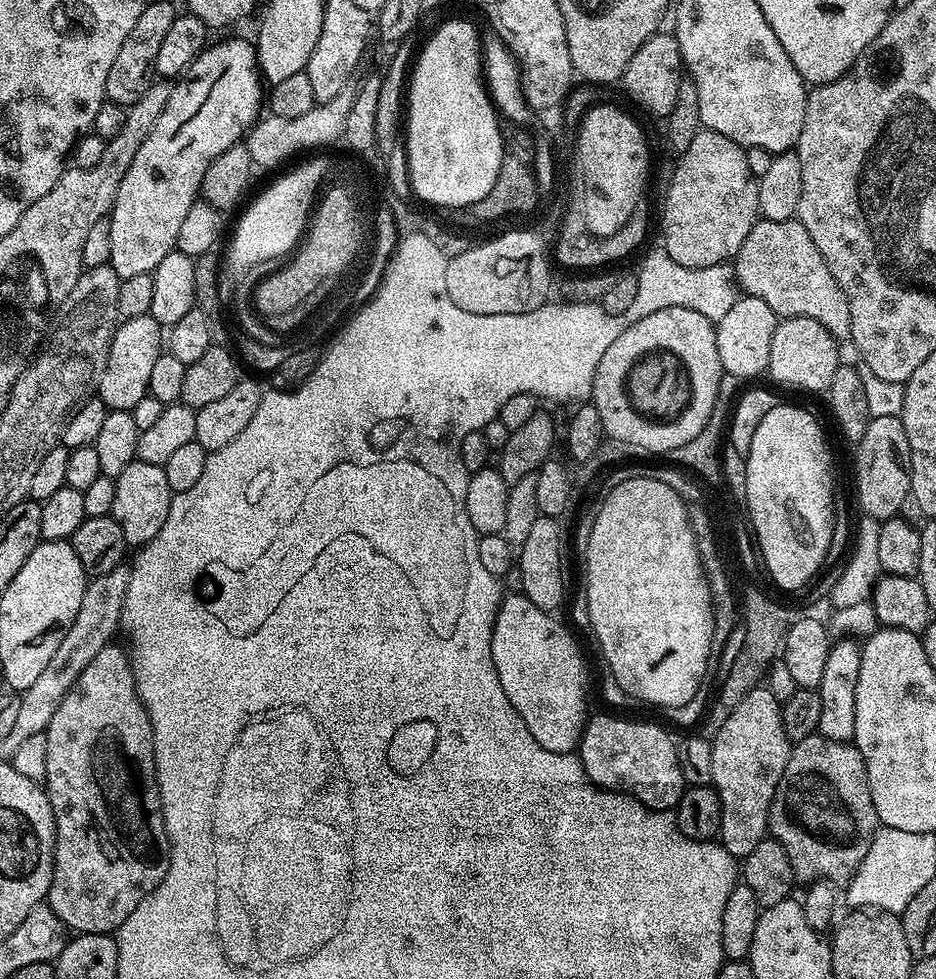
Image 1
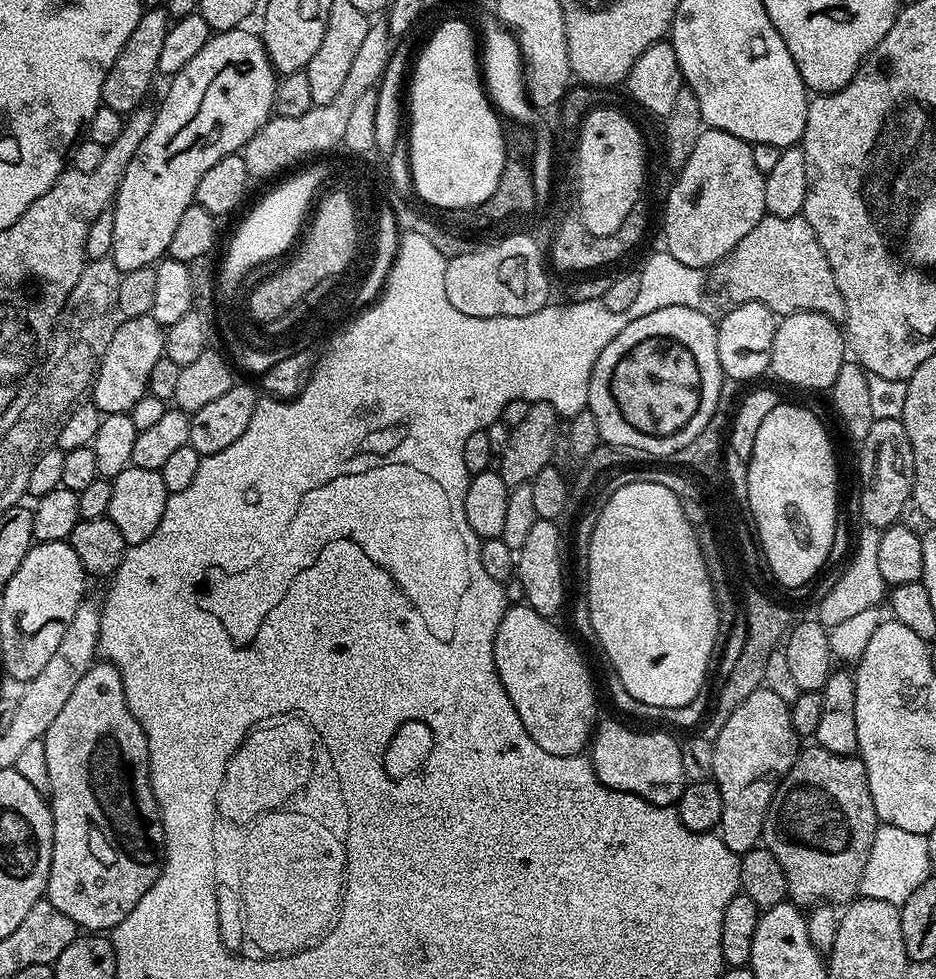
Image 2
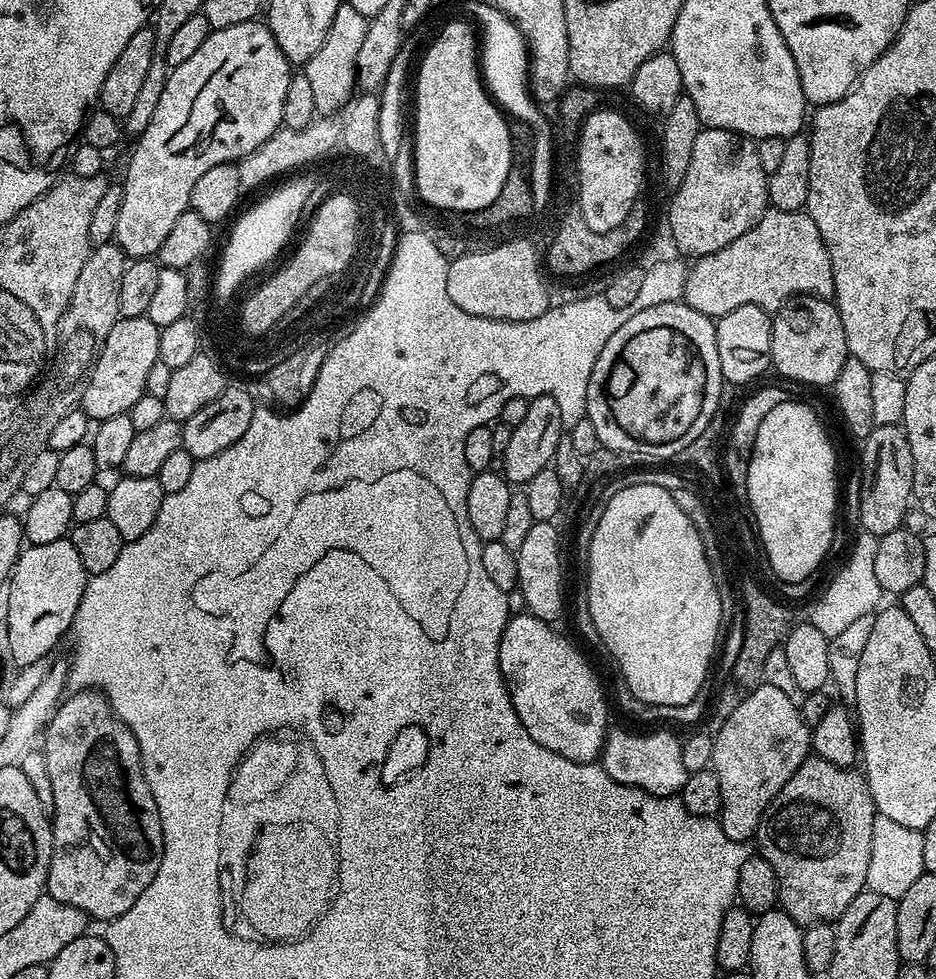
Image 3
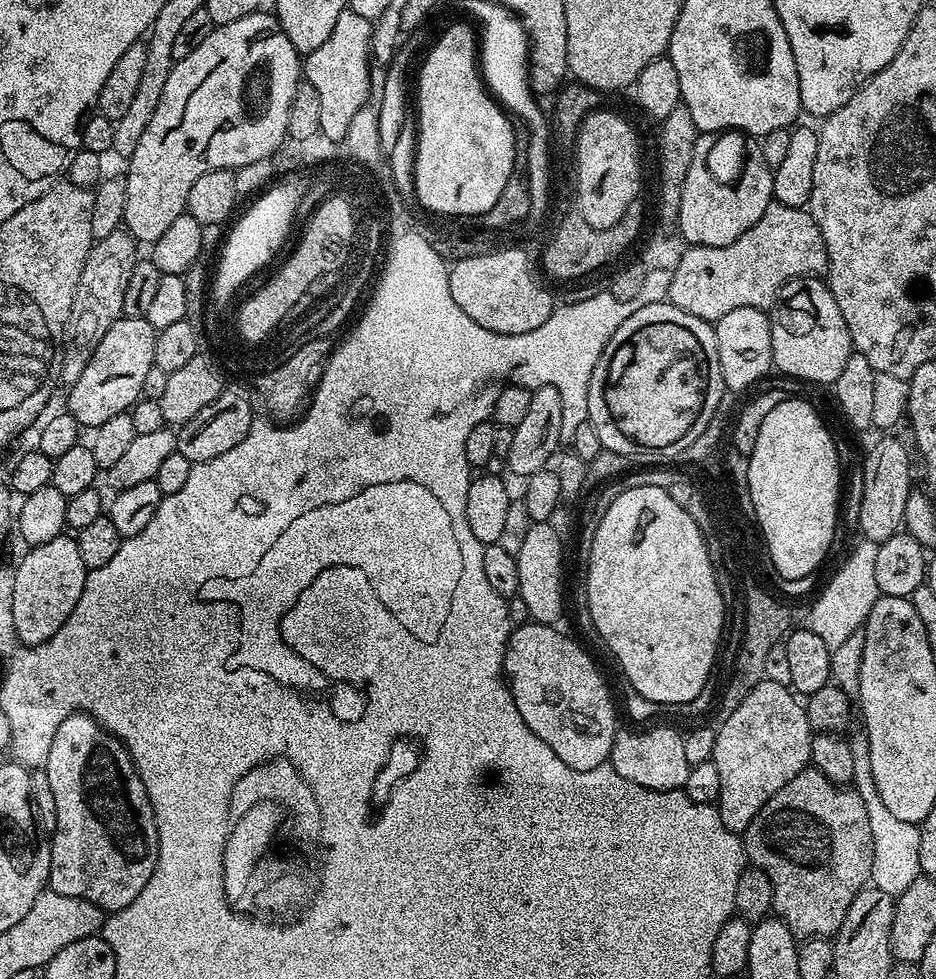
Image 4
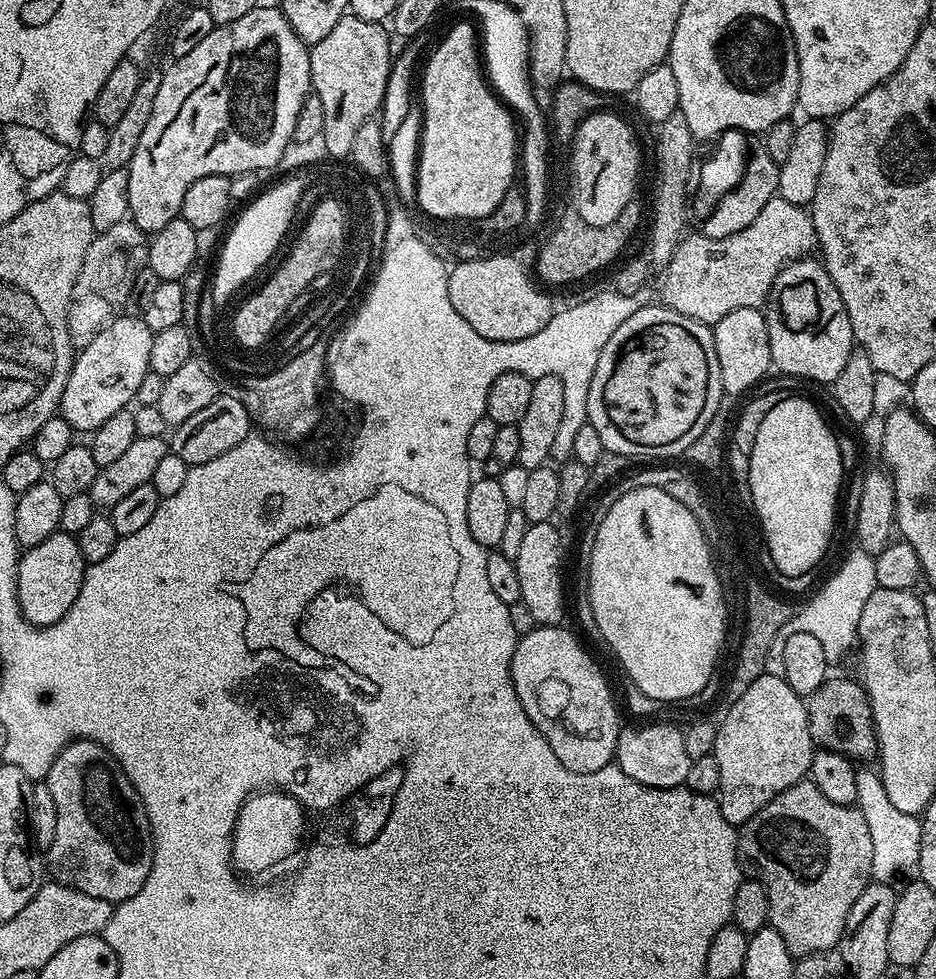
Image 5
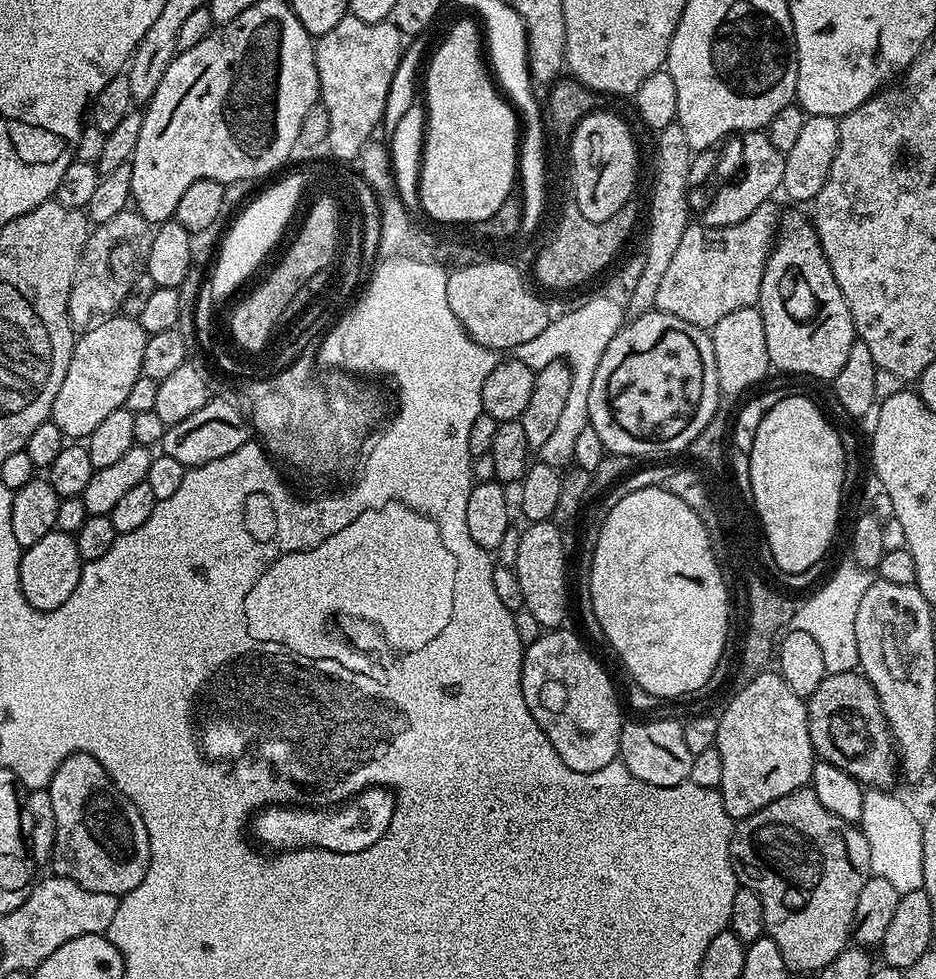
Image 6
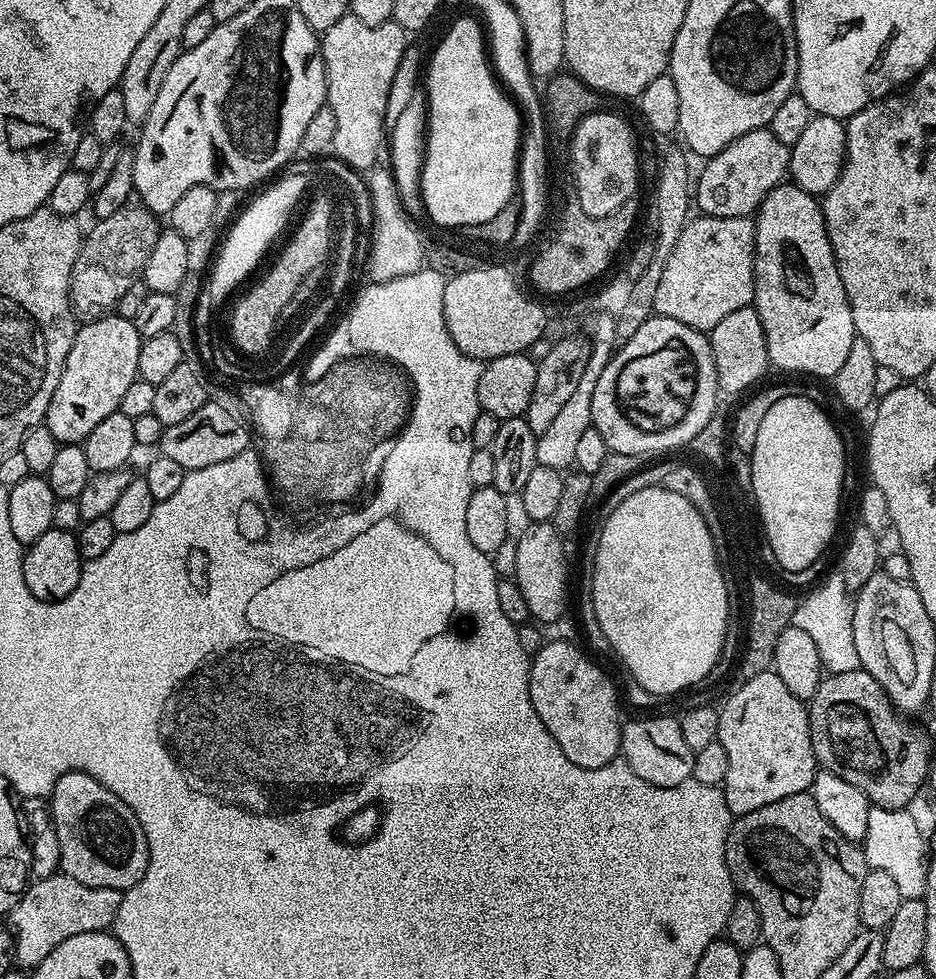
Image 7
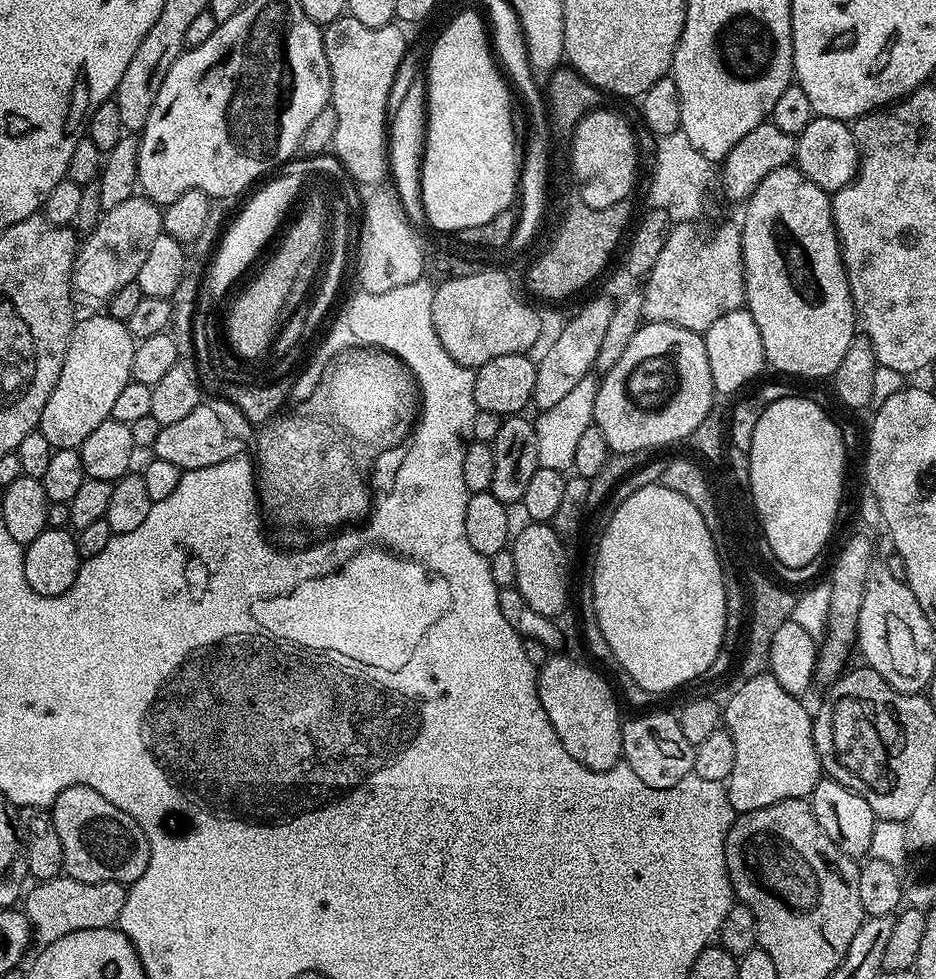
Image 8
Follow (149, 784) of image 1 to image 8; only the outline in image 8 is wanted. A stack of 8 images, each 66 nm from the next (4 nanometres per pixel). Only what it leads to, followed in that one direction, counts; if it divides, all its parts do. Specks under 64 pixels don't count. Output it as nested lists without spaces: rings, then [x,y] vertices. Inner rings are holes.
[[[81,784],[70,786],[58,794],[50,811],[54,830],[62,841],[63,875],[87,884],[118,882],[130,886],[148,869],[150,846],[146,834],[134,818],[106,802],[102,794]]]

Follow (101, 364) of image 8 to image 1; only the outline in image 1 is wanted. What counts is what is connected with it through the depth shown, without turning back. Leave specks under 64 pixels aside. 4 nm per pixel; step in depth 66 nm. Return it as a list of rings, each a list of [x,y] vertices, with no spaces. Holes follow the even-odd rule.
[[[152,315],[117,323],[112,345],[108,347],[106,370],[100,379],[98,399],[109,410],[132,409],[140,399],[148,395],[150,373],[161,351],[162,325]]]

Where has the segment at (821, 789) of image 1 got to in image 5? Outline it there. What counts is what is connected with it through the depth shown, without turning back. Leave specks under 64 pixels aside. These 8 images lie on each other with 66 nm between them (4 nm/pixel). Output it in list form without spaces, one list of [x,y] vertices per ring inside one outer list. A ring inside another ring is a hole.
[[[811,778],[799,780],[794,786],[782,790],[754,818],[739,825],[736,834],[736,856],[741,869],[749,877],[761,880],[768,891],[770,914],[768,924],[782,934],[782,942],[799,958],[816,953],[827,953],[827,948],[839,945],[850,906],[866,890],[873,879],[874,845],[870,842],[870,826],[859,808],[851,804],[830,802]]]

